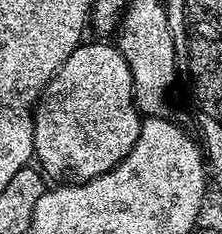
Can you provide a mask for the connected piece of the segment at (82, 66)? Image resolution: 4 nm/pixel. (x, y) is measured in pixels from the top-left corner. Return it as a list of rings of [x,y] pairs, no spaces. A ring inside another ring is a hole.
[[[106,40],[96,41],[100,42],[85,41],[74,52],[70,52],[62,68],[58,68],[50,84],[46,84],[36,104],[34,158],[39,169],[51,181],[53,178],[56,184],[89,182],[110,172],[129,154],[130,148],[134,148],[134,142],[140,135],[142,115],[132,99],[129,65],[119,46]]]

